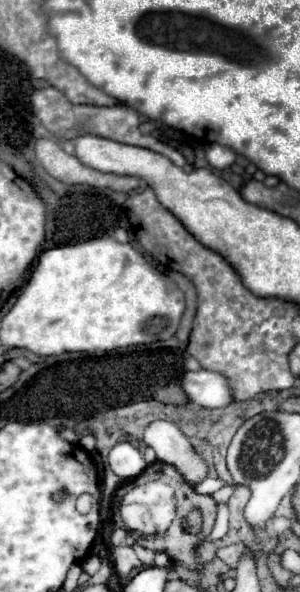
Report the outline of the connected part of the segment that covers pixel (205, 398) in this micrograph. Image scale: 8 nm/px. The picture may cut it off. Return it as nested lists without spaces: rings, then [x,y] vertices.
[[[198,370],[182,376],[182,388],[190,402],[204,408],[226,408],[234,402],[234,390],[230,380],[220,372]]]

